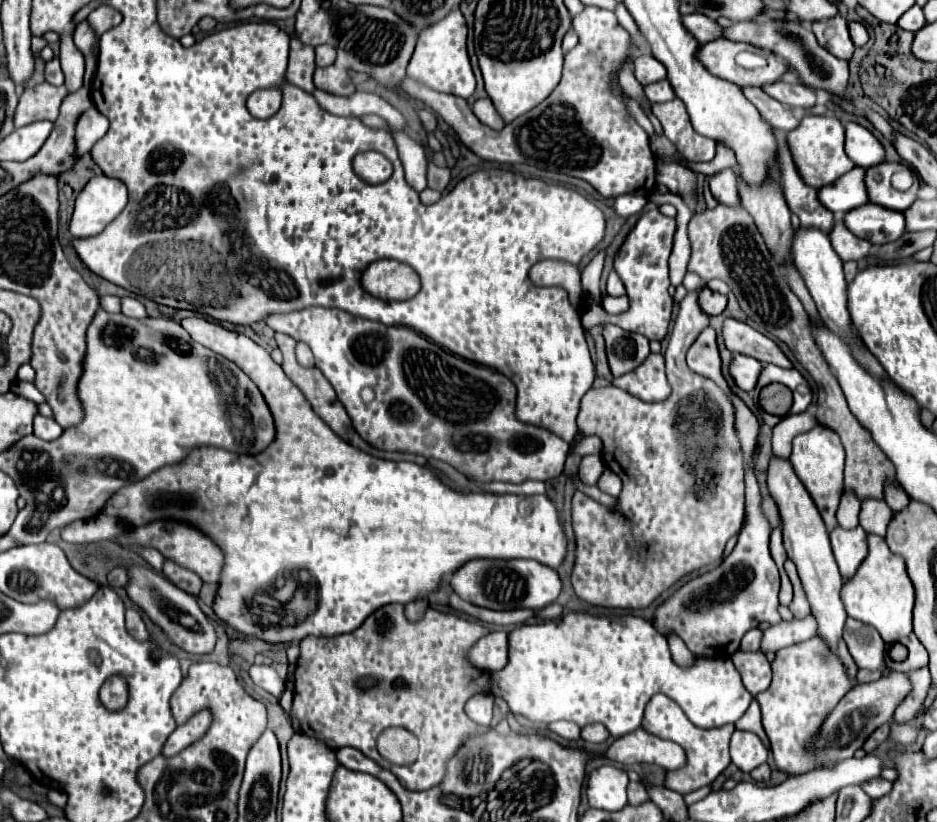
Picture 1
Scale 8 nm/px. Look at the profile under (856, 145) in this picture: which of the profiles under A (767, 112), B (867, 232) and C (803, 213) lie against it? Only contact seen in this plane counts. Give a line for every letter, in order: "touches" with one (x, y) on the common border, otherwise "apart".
A: apart
B: apart
C: apart

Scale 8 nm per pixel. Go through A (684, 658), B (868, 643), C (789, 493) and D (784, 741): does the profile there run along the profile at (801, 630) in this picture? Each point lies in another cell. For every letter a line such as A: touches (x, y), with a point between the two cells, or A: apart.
A: apart
B: apart
C: touches (816, 622)
D: touches (796, 642)

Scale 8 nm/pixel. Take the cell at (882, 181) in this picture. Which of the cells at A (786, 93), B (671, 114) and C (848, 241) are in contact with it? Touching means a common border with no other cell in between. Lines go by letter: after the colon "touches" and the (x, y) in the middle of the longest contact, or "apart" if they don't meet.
A: apart
B: apart
C: apart

